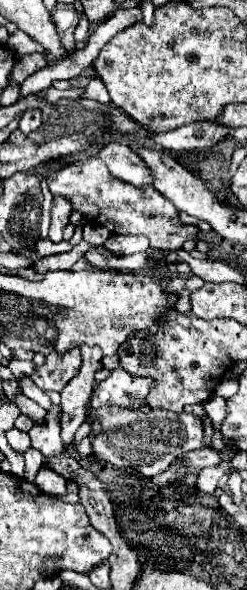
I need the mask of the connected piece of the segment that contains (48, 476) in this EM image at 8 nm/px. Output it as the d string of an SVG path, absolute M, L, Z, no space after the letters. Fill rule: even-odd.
M40 468L40 470L38 470L34 484L36 484L42 492L52 494L52 496L64 496L64 494L68 494L68 492L66 492L66 480L64 480L60 474L56 474L54 470L48 470L48 468Z

